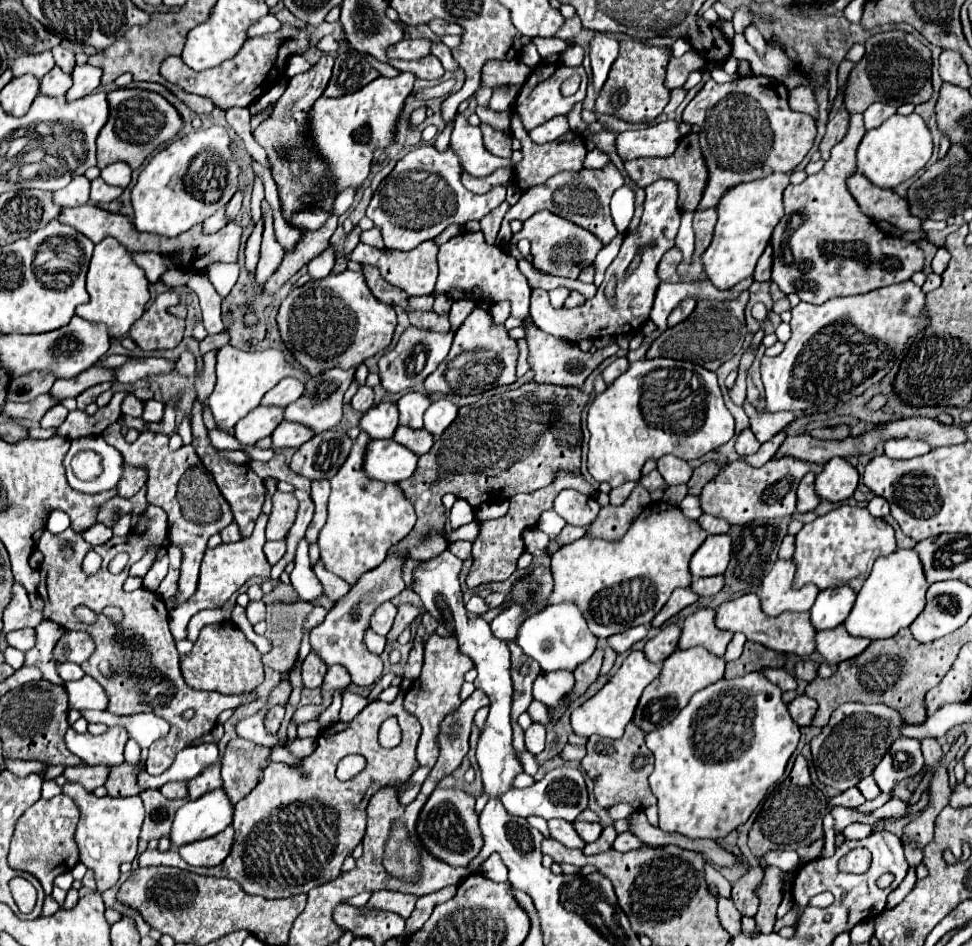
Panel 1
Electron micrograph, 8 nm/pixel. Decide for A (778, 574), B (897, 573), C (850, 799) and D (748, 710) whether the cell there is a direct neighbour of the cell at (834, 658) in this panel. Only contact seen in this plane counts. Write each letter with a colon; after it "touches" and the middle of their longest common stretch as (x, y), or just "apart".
A: apart
B: touches (855, 635)
C: apart
D: apart

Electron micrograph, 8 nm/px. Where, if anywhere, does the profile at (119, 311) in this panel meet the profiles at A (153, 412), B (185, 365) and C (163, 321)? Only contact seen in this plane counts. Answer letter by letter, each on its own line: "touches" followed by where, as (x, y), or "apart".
A: apart
B: apart
C: touches (135, 323)

